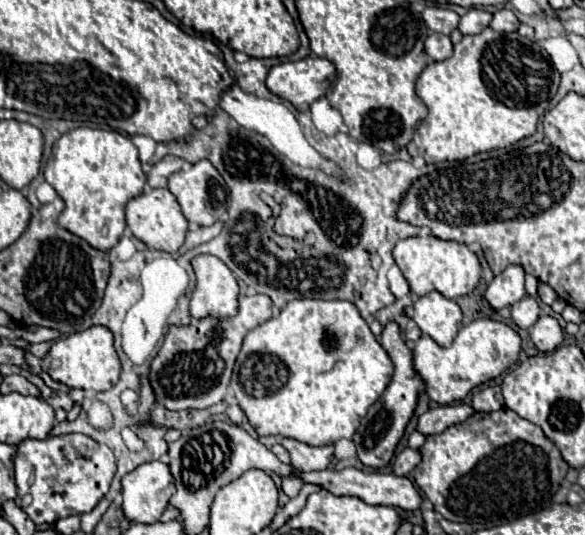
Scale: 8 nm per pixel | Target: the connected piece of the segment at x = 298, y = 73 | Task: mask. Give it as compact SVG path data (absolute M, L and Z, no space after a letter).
M308 56L298 62L284 62L272 66L266 86L276 96L288 100L296 110L306 112L314 100L326 94L336 80L336 68L330 60Z

